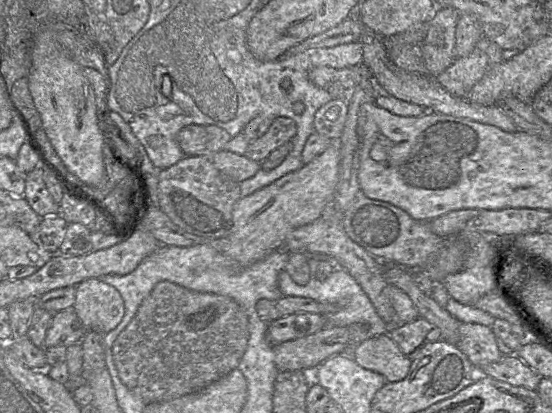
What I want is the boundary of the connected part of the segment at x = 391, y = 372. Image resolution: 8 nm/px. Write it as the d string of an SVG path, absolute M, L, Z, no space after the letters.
M388 333L362 341L346 355L351 355L356 363L363 368L382 374L390 383L403 380L408 375L412 363L412 360L401 351Z

